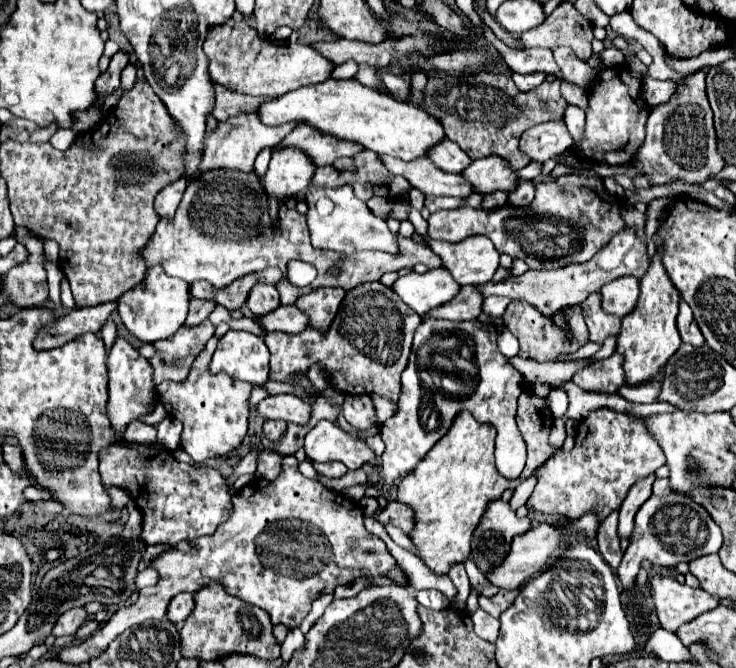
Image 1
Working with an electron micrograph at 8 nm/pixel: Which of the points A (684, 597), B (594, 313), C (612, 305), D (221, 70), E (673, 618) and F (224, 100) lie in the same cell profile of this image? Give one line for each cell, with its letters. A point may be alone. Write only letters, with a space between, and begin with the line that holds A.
A E
B
C
D
F

